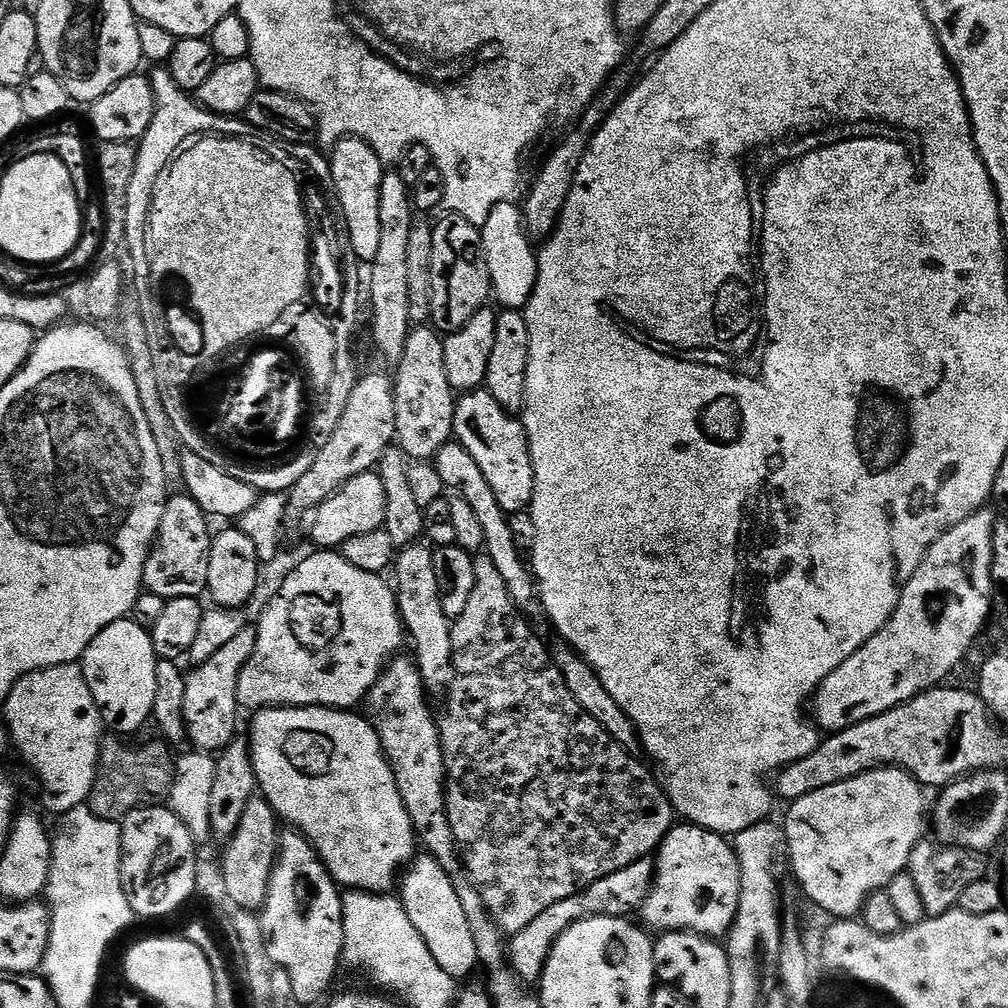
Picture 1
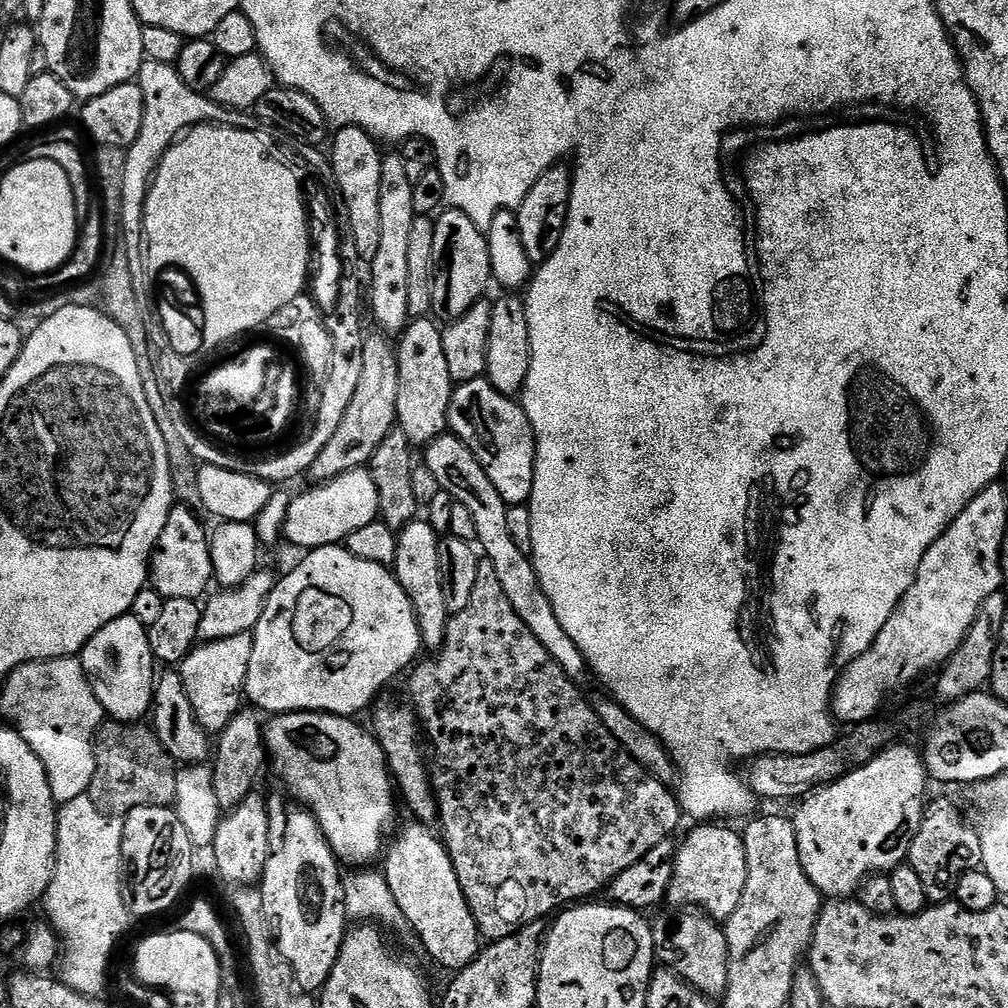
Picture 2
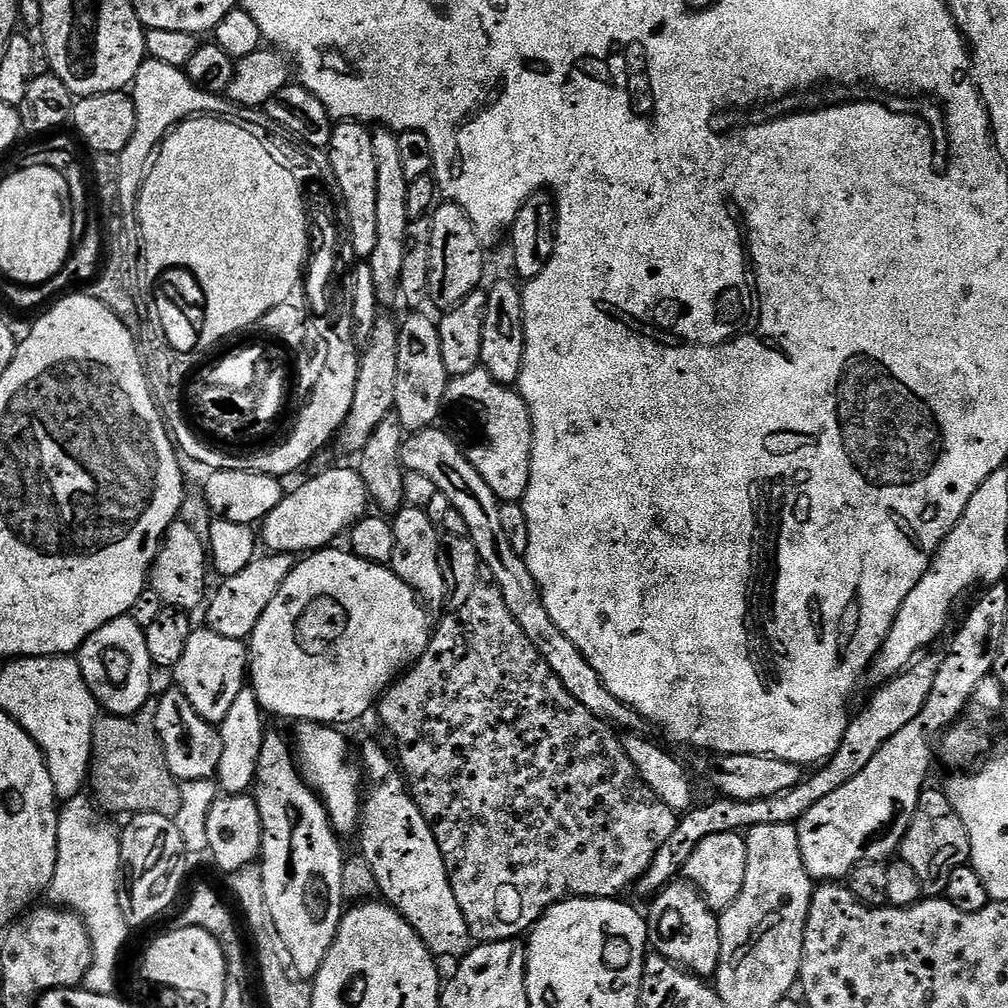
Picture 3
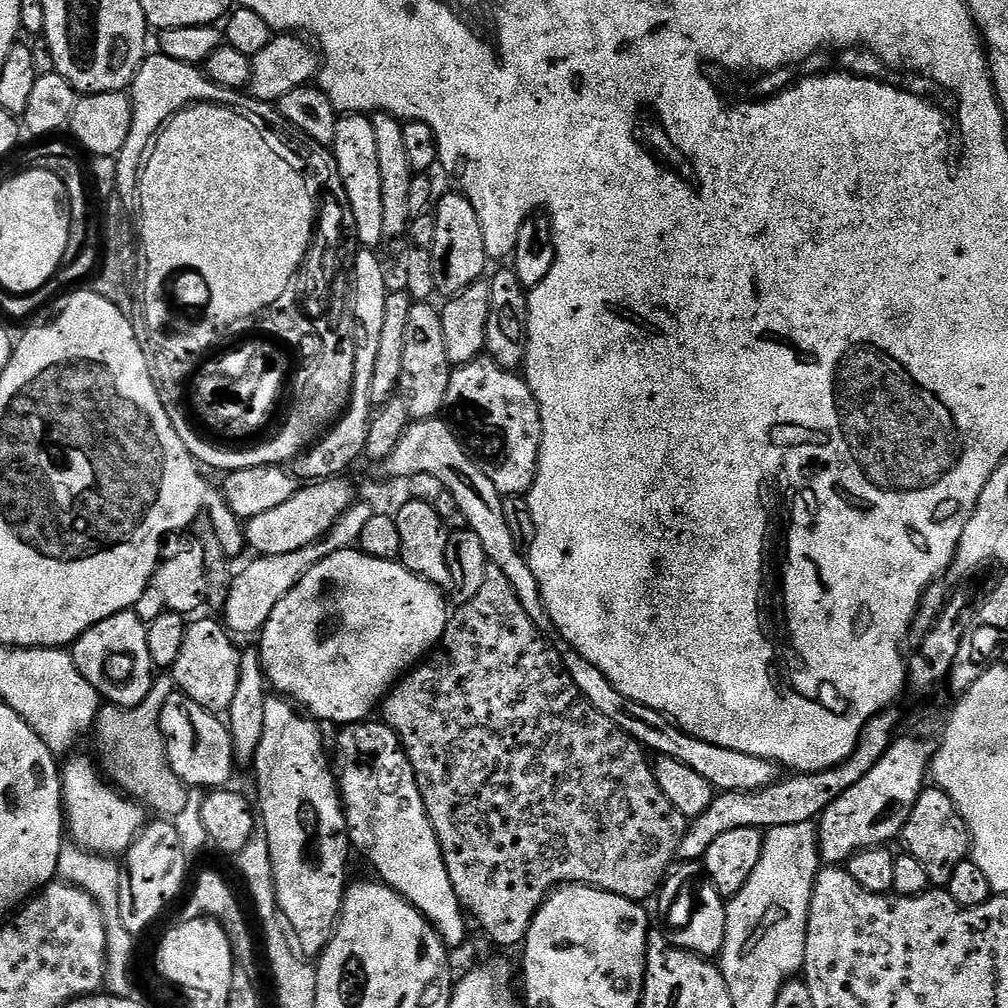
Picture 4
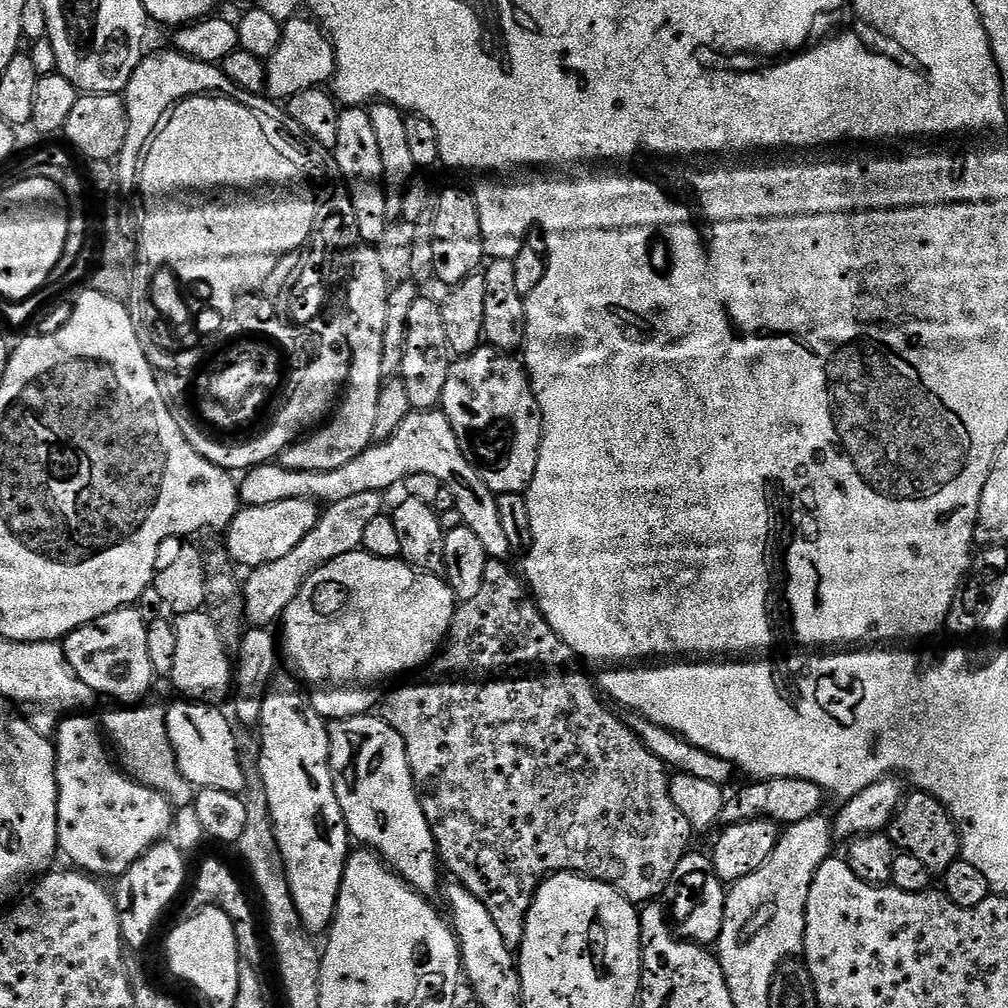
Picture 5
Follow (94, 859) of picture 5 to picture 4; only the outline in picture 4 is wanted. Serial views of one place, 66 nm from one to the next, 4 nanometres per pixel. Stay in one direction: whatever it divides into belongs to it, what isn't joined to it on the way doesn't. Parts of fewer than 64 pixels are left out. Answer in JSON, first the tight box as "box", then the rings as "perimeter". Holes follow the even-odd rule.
{"box":[62,755,146,858],"perimeter":[[[73,755],[67,761],[69,764],[65,763],[62,768],[63,779],[72,780],[72,792],[70,788],[64,793],[67,831],[71,839],[87,852],[109,858],[119,857],[128,851],[129,846],[136,841],[136,837],[144,828],[146,809],[139,800],[124,795],[119,788],[109,783],[94,763],[93,757],[91,760],[88,756],[75,756]],[[76,811],[80,811],[80,816]],[[91,820],[96,824],[88,824]]]}

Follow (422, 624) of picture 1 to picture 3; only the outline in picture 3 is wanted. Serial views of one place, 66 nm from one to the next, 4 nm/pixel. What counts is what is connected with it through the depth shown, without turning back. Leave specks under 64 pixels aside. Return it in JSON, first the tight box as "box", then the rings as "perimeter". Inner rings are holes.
{"box":[390,506,448,609],"perimeter":[[[405,506],[395,513],[392,520],[394,530],[394,558],[390,565],[392,573],[410,590],[418,593],[421,601],[429,609],[444,608],[448,595],[446,594],[446,574],[440,561],[440,546],[442,532],[439,532],[437,521],[433,520],[428,508],[413,508]]]}

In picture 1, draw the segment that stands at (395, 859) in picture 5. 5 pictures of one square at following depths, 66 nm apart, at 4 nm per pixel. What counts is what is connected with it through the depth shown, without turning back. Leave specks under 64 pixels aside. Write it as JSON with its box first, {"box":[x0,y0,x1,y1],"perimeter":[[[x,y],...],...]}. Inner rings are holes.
{"box":[398,854,480,981],"perimeter":[[[430,854],[417,855],[399,881],[398,897],[438,966],[455,981],[467,981],[467,976],[478,968],[480,959],[478,945],[474,943],[474,934],[470,930],[470,918],[466,918],[466,913],[462,911],[462,902],[458,898],[452,875],[442,870],[442,866],[438,866]]]}

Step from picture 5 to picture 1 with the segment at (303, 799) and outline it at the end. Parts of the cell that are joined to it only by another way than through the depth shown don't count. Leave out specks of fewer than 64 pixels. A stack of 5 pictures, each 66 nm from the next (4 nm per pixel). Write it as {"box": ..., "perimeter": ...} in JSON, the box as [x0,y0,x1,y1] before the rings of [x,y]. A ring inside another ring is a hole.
{"box":[259,831,342,1006],"perimeter":[[[284,831],[278,836],[276,865],[259,918],[271,958],[290,974],[298,1002],[310,1006],[318,1003],[331,990],[336,971],[342,967],[342,889],[328,873],[310,841],[298,831]]]}

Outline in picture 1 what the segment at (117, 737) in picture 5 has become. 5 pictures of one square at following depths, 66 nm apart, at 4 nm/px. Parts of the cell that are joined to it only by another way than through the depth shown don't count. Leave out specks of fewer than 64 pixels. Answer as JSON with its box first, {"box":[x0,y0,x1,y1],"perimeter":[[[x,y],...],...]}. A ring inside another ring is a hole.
{"box":[88,738,174,821],"perimeter":[[[112,738],[100,749],[100,766],[92,792],[88,795],[88,804],[92,812],[107,820],[123,821],[136,808],[156,806],[167,801],[168,792],[172,788],[174,775],[174,756],[169,745],[140,744],[135,748],[132,744],[123,744],[123,739]]]}

